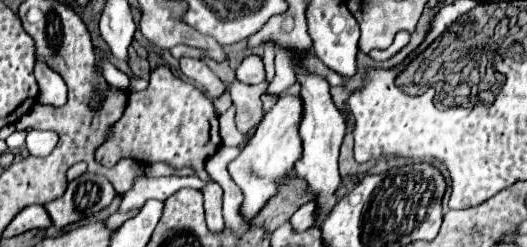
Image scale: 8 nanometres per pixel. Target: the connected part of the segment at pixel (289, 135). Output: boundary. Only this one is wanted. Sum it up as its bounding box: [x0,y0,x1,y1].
[229,96,301,222]

